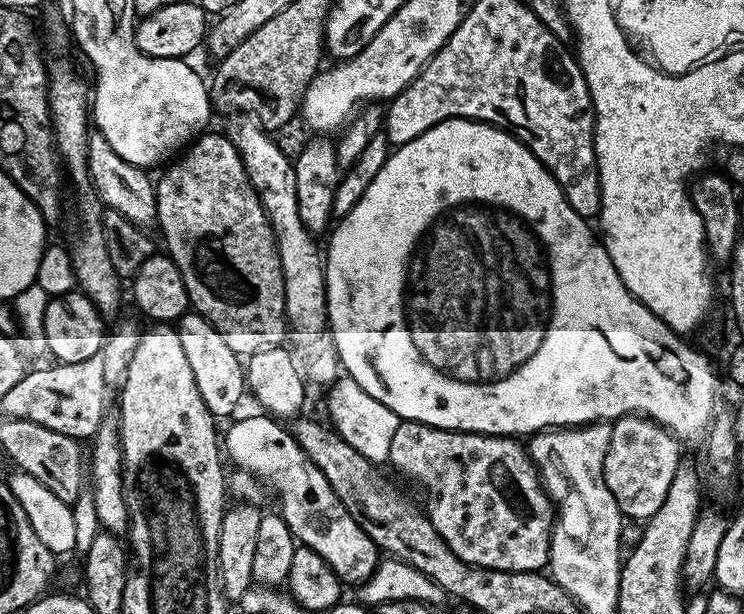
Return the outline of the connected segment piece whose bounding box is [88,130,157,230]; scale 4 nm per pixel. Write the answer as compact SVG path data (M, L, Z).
M93 131L88 138L88 178L91 187L100 198L101 205L105 209L122 214L122 218L126 218L130 222L134 222L138 227L145 230L151 229L157 223L156 219L156 185L153 177L148 177L149 173L138 165L131 165L130 162L114 152L110 143L99 131Z

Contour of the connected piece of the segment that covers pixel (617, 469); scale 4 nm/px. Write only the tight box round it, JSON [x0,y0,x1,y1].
[603,416,682,522]

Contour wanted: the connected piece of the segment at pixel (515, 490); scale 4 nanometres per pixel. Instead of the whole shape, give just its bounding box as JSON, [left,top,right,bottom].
[387,420,554,572]

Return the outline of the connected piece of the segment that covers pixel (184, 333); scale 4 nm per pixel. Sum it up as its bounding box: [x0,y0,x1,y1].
[175,310,246,417]

